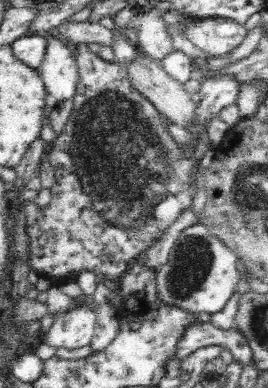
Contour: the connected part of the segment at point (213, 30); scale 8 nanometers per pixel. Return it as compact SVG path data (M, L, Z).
M214 20L187 28L186 38L210 58L225 58L247 38L246 24L233 20Z

